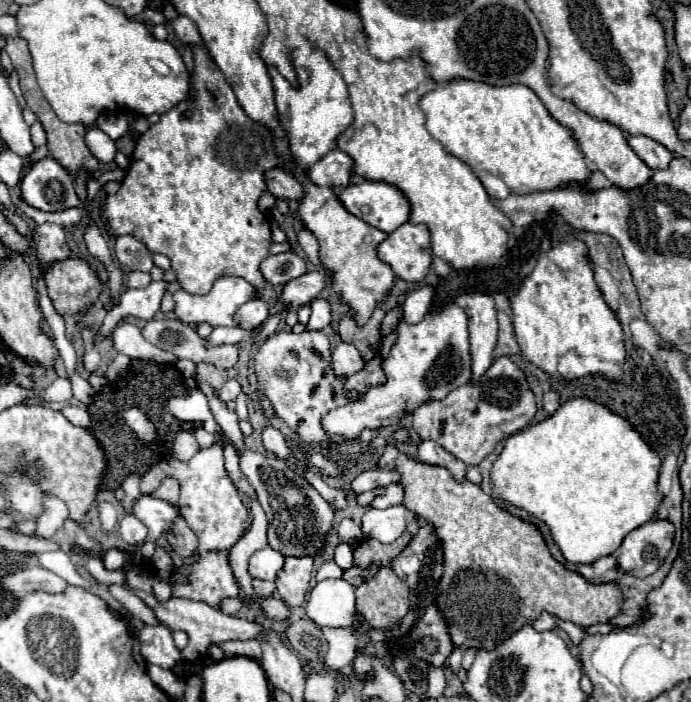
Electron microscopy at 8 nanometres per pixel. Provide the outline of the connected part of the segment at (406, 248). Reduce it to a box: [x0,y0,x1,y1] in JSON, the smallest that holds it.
[377,224,431,282]

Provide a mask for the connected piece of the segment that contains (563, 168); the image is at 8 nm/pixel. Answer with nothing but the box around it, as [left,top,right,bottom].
[419,78,591,194]

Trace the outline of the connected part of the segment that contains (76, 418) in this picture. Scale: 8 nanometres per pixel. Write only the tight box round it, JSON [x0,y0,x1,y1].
[61,406,93,428]

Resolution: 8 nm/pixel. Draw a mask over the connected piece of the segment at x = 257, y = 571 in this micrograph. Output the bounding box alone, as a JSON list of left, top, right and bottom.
[249,546,285,580]

